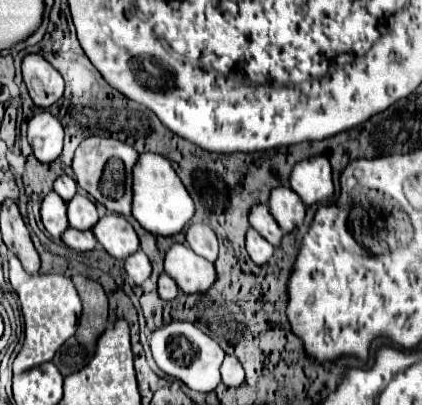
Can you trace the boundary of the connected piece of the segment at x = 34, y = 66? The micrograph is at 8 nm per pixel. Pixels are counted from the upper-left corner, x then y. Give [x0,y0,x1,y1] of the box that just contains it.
[21,53,63,109]

